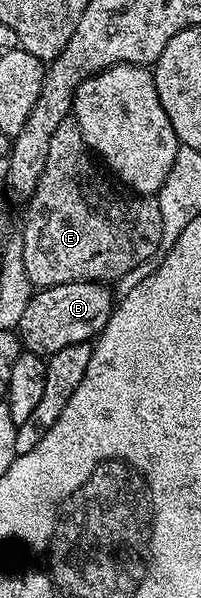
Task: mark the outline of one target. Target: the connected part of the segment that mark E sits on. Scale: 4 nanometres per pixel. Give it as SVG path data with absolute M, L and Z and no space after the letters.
M70 118L59 122L47 146L47 162L43 165L39 186L35 186L24 205L25 229L21 232L19 251L34 289L84 280L115 282L123 274L135 270L135 266L150 263L159 253L159 242L163 238L163 214L159 214L159 202L153 196L116 192L97 173L92 159L76 120Z

